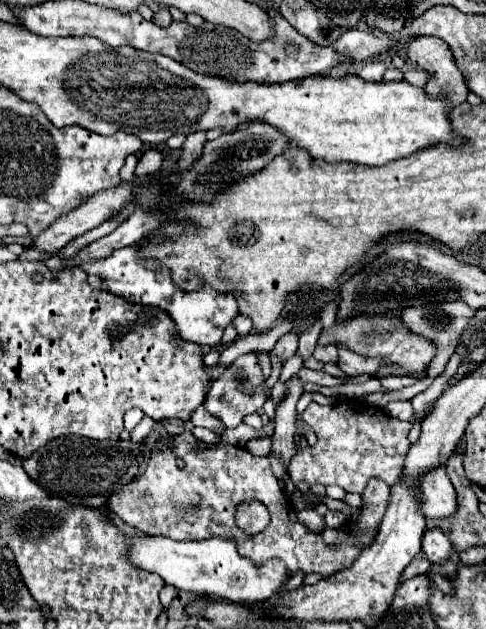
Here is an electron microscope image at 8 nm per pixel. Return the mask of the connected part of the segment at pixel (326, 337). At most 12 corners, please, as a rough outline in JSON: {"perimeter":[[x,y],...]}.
{"perimeter":[[352,317],[324,329],[320,345],[346,345],[406,373],[426,371],[432,341],[400,317]]}

